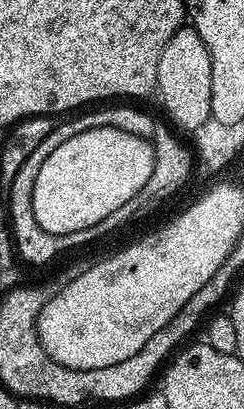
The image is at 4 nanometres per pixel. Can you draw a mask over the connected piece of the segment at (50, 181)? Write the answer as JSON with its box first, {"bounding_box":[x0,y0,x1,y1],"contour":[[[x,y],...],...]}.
{"bounding_box":[31,127,155,235],"contour":[[[111,127],[89,128],[87,132],[78,133],[69,141],[64,141],[46,158],[37,177],[31,182],[31,215],[37,217],[37,225],[45,233],[54,235],[75,235],[81,229],[97,225],[109,213],[121,209],[149,181],[155,171],[155,148],[148,140],[139,135],[127,133]]]}

